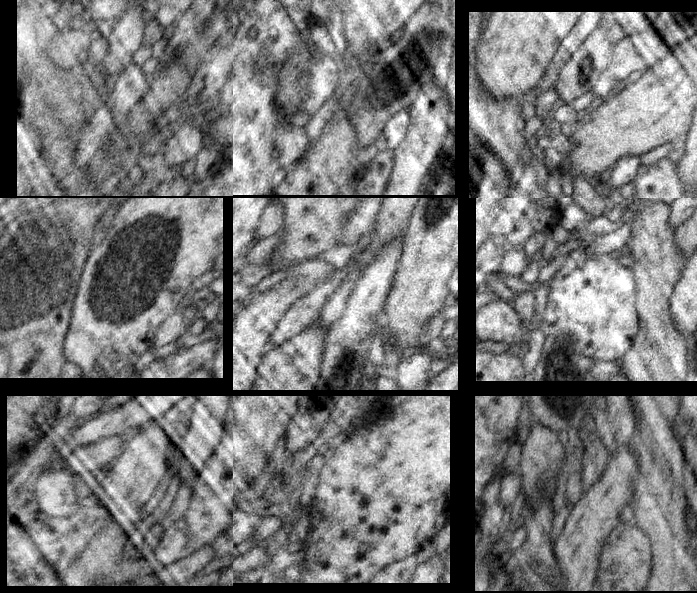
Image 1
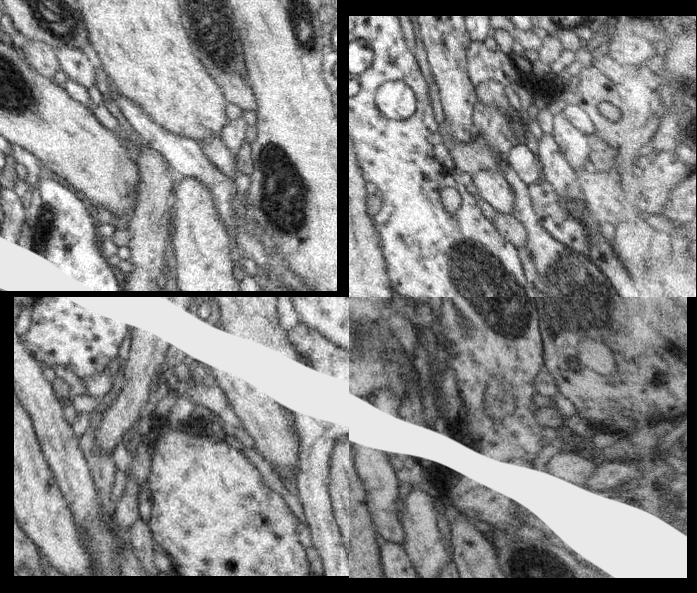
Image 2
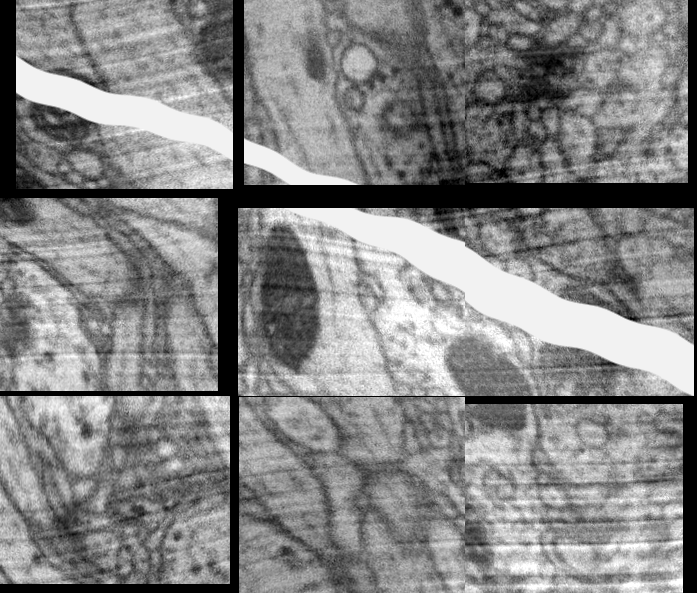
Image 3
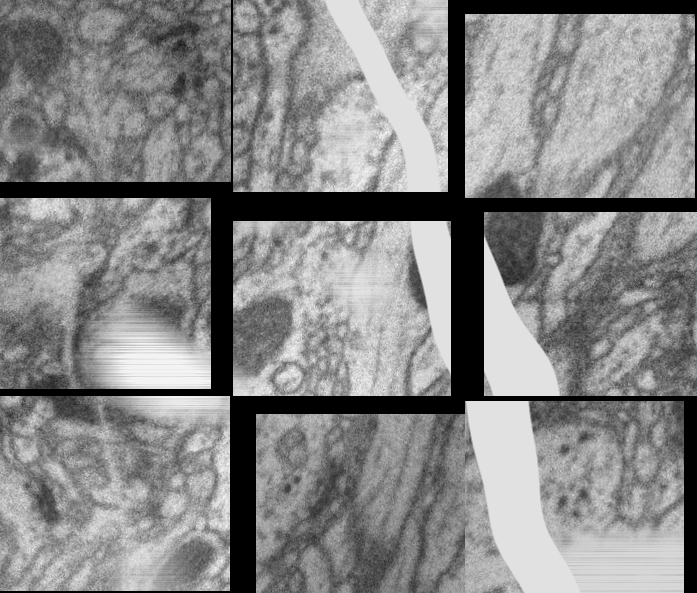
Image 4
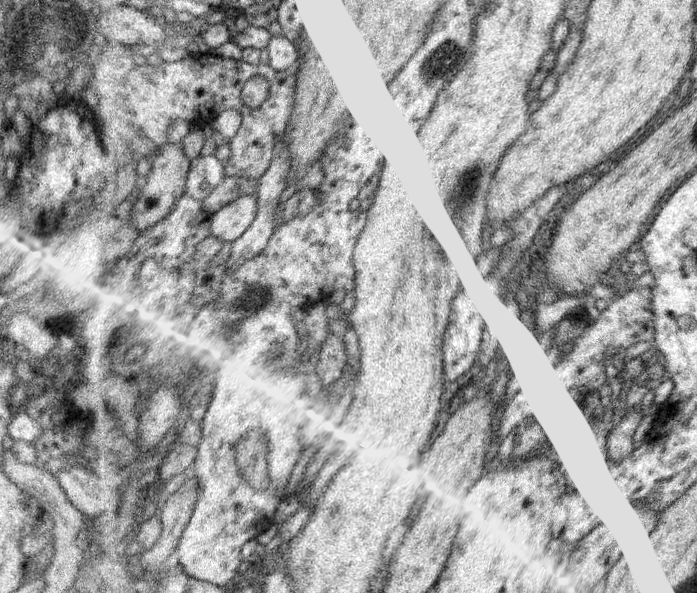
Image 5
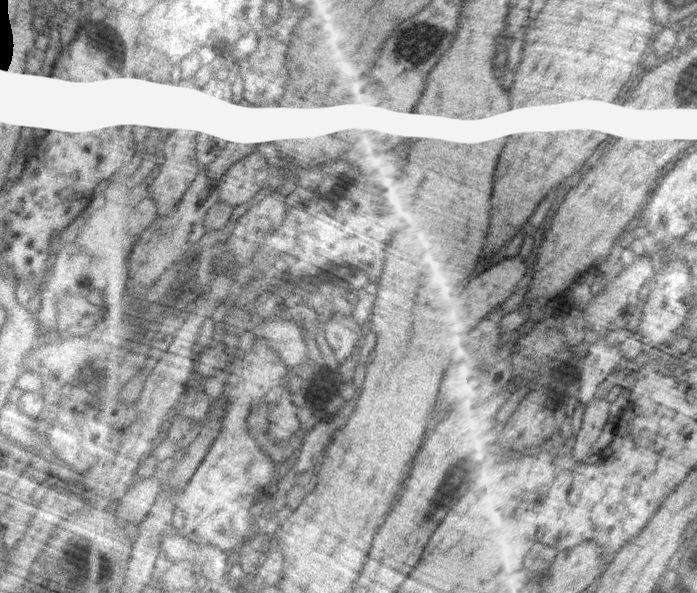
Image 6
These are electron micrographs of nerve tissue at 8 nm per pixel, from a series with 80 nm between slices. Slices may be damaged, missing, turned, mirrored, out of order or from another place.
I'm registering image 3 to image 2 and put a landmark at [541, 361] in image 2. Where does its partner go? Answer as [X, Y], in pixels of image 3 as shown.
[538, 443]

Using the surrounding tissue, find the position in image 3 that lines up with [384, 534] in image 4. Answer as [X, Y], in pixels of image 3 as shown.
[423, 571]

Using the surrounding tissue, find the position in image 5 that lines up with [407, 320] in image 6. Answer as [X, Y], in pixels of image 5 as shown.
[395, 328]

